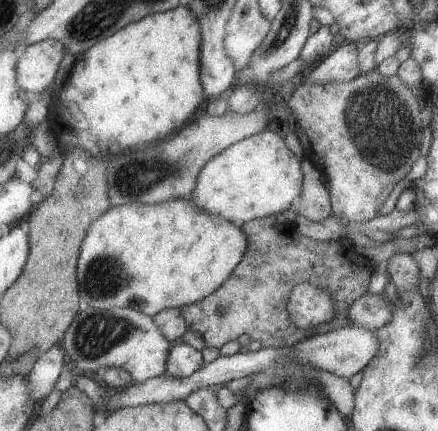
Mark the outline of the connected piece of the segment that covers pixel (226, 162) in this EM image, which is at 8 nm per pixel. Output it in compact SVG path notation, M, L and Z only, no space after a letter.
M266 128L239 139L209 159L196 178L191 200L200 211L206 211L208 215L218 215L220 219L241 225L256 218L275 216L276 213L288 209L292 199L301 192L302 179L301 165L284 144L284 139Z

